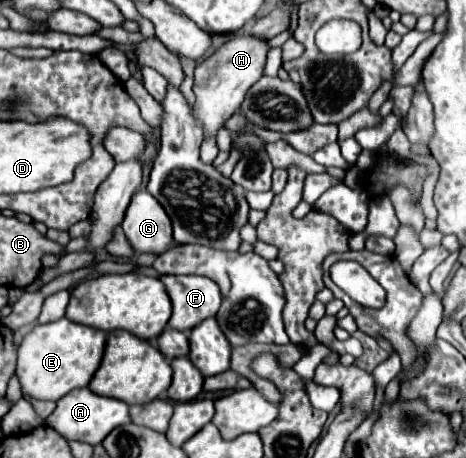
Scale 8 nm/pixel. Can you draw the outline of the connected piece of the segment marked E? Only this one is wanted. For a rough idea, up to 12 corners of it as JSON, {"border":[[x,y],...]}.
{"border":[[68,318],[18,348],[22,390],[60,400],[100,366],[106,332]]}

